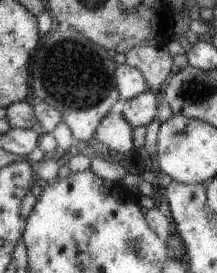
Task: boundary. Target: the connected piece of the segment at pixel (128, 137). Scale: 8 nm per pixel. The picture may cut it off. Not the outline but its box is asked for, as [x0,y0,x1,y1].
[94,112,133,153]

